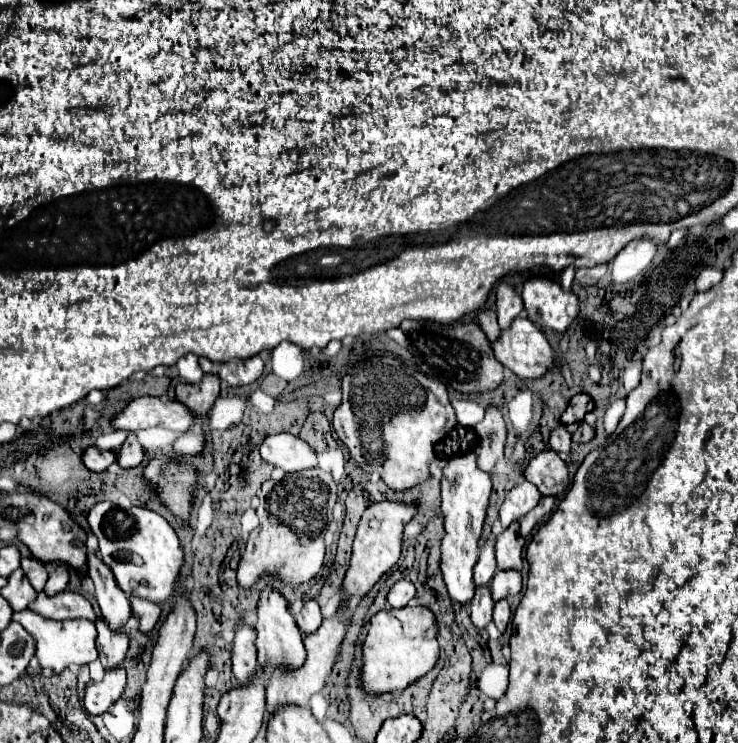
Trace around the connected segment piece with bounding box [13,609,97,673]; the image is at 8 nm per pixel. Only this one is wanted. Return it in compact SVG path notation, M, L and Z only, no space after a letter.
M31 609L13 613L13 621L21 623L33 637L35 637L35 657L39 659L41 667L51 667L55 673L61 673L63 669L71 665L87 665L97 659L97 649L95 649L95 639L97 631L93 621L87 619L69 619L69 621L53 621L45 619Z

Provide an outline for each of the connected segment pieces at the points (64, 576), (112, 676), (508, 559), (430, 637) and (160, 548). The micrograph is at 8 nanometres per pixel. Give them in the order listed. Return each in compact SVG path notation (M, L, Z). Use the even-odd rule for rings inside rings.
M57 565L55 571L49 575L49 581L47 581L43 591L47 595L55 595L55 593L65 591L67 583L69 583L69 569L67 569L67 565Z
M117 665L115 669L105 671L105 677L101 681L89 681L85 685L85 711L91 715L101 715L109 709L111 703L115 703L125 689L125 669L123 665Z
M513 521L495 543L495 557L497 557L497 569L521 569L523 565L523 545L525 539L519 537L519 521Z
M405 579L397 581L387 595L387 603L395 609L383 609L371 617L361 659L363 689L371 689L371 693L393 693L395 689L407 689L419 677L429 673L439 657L435 617L425 607L407 607L413 597L413 585Z
M97 503L87 515L91 531L99 539L103 563L107 563L125 593L139 595L153 603L163 603L175 595L179 567L183 565L183 551L175 529L159 515L143 507L121 509L113 503Z

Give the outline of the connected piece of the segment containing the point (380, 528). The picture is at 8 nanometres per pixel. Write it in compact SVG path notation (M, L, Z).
M381 501L367 507L359 521L359 529L353 541L353 557L351 565L347 569L345 581L343 581L343 597L347 601L359 601L369 589L379 581L383 573L387 573L401 555L401 543L403 543L403 529L413 519L413 515L419 509L419 501Z

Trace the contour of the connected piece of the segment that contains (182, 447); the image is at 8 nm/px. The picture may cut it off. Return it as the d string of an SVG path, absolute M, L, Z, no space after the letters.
M189 431L189 433L181 435L181 437L173 443L175 451L181 453L181 455L197 455L197 453L203 451L203 445L205 445L205 437L203 437L201 431L199 431L199 433Z

